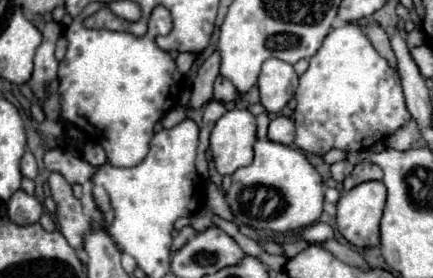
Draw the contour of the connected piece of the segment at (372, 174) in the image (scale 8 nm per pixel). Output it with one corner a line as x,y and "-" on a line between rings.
360,162
354,166
352,174
344,180
344,190
350,190
368,180
382,180
382,168
372,162

